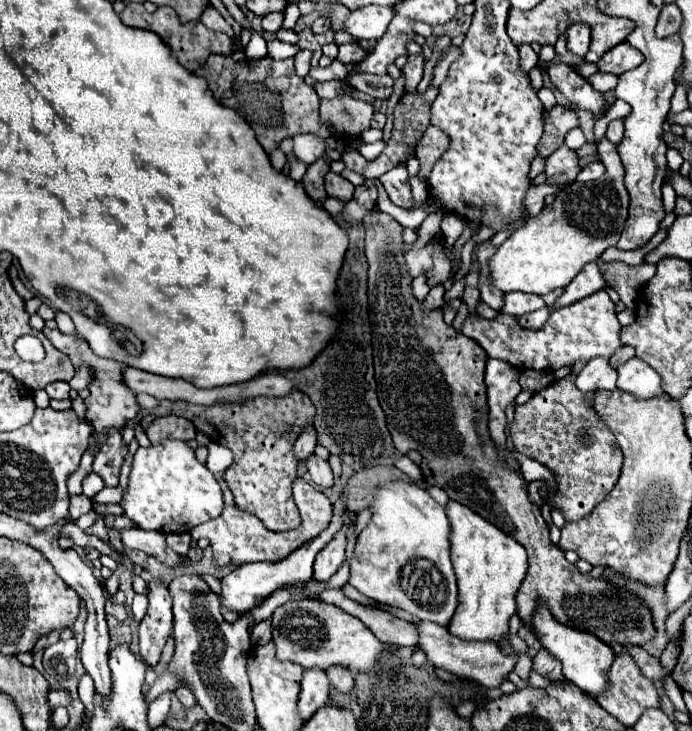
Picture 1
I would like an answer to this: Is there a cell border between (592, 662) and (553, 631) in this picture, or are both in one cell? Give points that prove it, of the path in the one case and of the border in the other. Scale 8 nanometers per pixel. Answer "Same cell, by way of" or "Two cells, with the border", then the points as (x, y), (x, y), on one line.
Same cell, by way of (588, 665), (562, 637)

